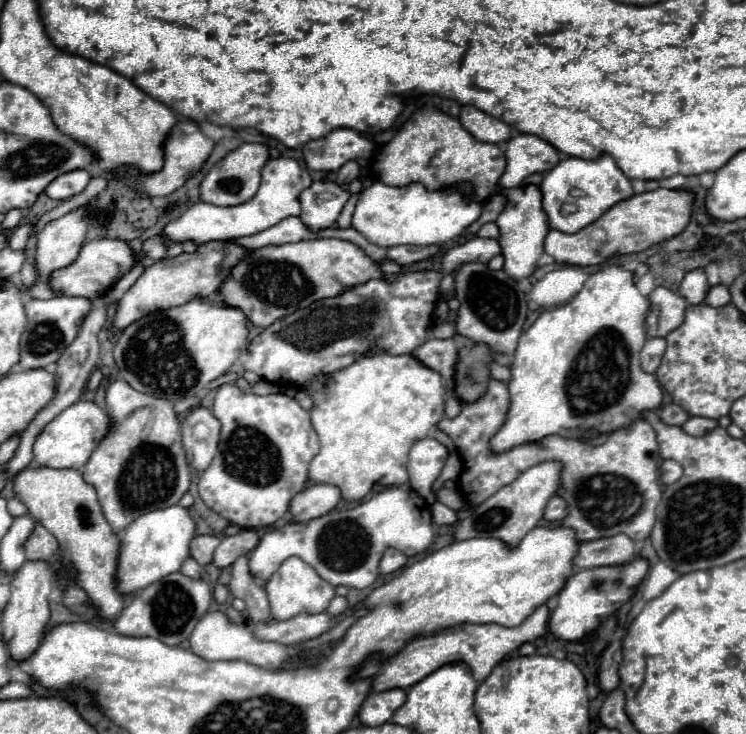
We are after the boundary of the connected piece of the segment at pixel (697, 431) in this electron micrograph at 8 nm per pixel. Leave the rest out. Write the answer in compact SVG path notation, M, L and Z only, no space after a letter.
M690 418L690 420L682 426L682 430L684 430L686 434L690 434L690 436L704 436L706 432L714 430L716 426L718 426L718 422L716 422L716 420L710 420L710 418Z

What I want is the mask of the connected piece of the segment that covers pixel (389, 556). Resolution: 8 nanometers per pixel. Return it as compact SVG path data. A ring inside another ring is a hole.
M396 548L386 550L380 560L380 574L392 574L392 572L400 570L406 564L406 560L408 558L400 550L396 550Z

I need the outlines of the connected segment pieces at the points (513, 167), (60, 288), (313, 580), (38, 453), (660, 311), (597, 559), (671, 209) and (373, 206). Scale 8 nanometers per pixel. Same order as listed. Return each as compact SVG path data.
M518 134L506 146L506 170L498 180L500 188L516 188L536 172L548 172L558 162L558 150L532 134Z
M100 238L100 240L92 240L86 242L78 254L78 258L62 268L56 270L48 284L52 286L52 290L56 290L58 294L66 294L66 296L82 296L82 298L94 298L102 292L106 292L122 274L126 274L134 264L134 254L128 248L126 242L122 240L110 240L110 238Z
M292 556L282 566L270 576L270 580L264 586L268 600L270 600L270 610L274 620L288 620L296 614L316 614L324 612L334 598L334 586L330 586L326 580L322 580L312 566L302 562L300 558Z
M78 400L76 404L68 406L64 412L60 412L52 422L44 426L44 430L36 436L34 442L34 460L38 466L48 466L48 468L74 468L80 470L98 442L106 436L110 428L110 418L108 414L96 406L94 402L88 400Z
M658 286L650 294L650 304L652 304L652 312L648 314L646 320L648 336L666 336L684 322L684 312L688 302L680 294L664 286Z
M616 534L612 538L598 538L594 542L582 542L580 552L574 560L578 568L594 566L624 566L634 558L636 544L626 534Z
M658 188L654 192L634 194L618 204L614 204L602 218L592 222L590 226L582 228L576 234L566 234L560 230L550 230L544 240L544 250L550 254L556 264L570 264L570 266L594 266L602 264L612 254L632 254L650 248L662 240L668 240L680 234L692 214L692 194L682 190L666 190Z
M374 182L358 196L352 226L362 232L372 244L384 248L400 244L446 244L462 236L466 228L480 218L482 206L484 204L474 198L474 186L470 182L460 182L438 190L428 190L418 182L408 184L406 188Z

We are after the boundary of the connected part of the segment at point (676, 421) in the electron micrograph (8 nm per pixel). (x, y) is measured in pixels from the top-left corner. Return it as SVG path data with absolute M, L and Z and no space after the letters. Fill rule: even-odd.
M676 404L662 406L662 408L658 410L658 416L660 416L660 420L662 420L664 424L668 424L668 426L682 426L682 424L690 418L688 412L682 410L682 408L676 406Z

